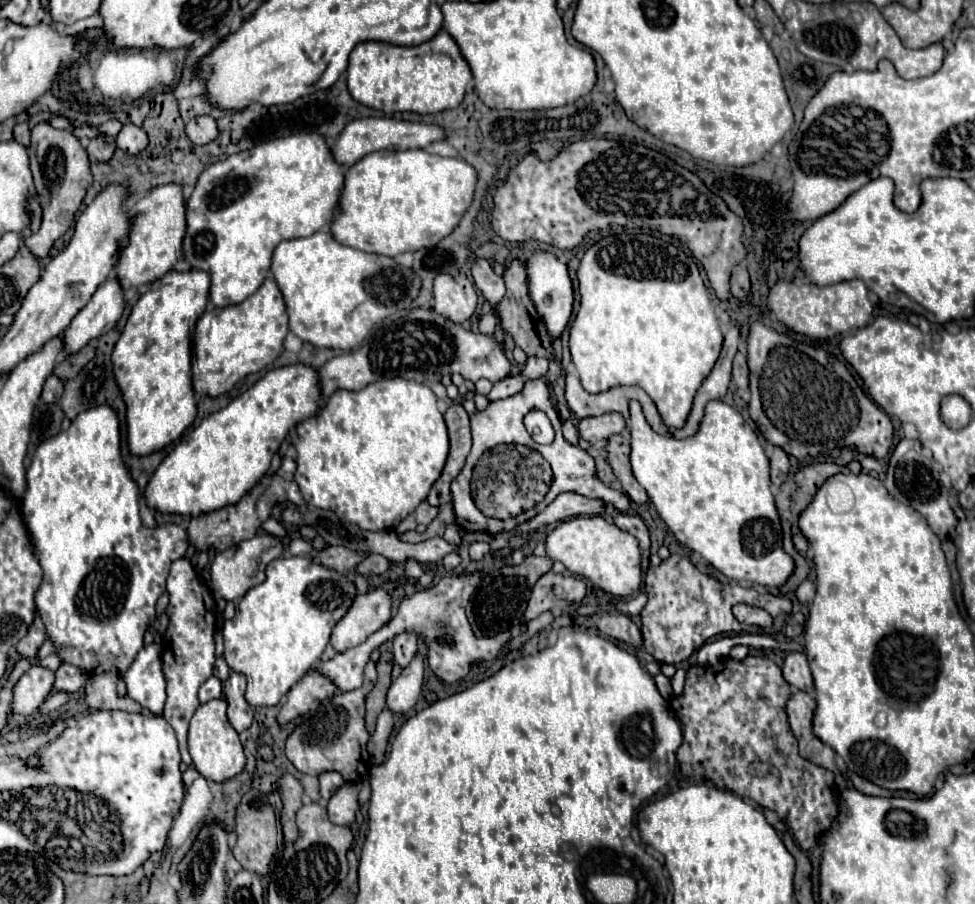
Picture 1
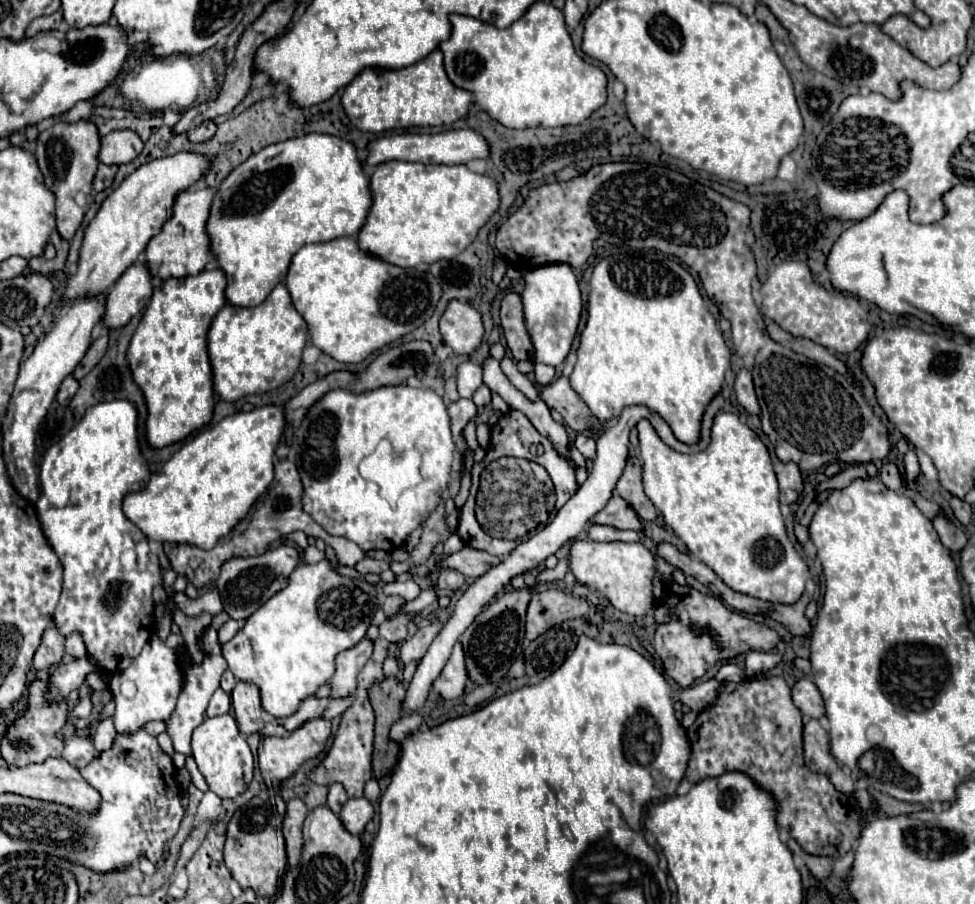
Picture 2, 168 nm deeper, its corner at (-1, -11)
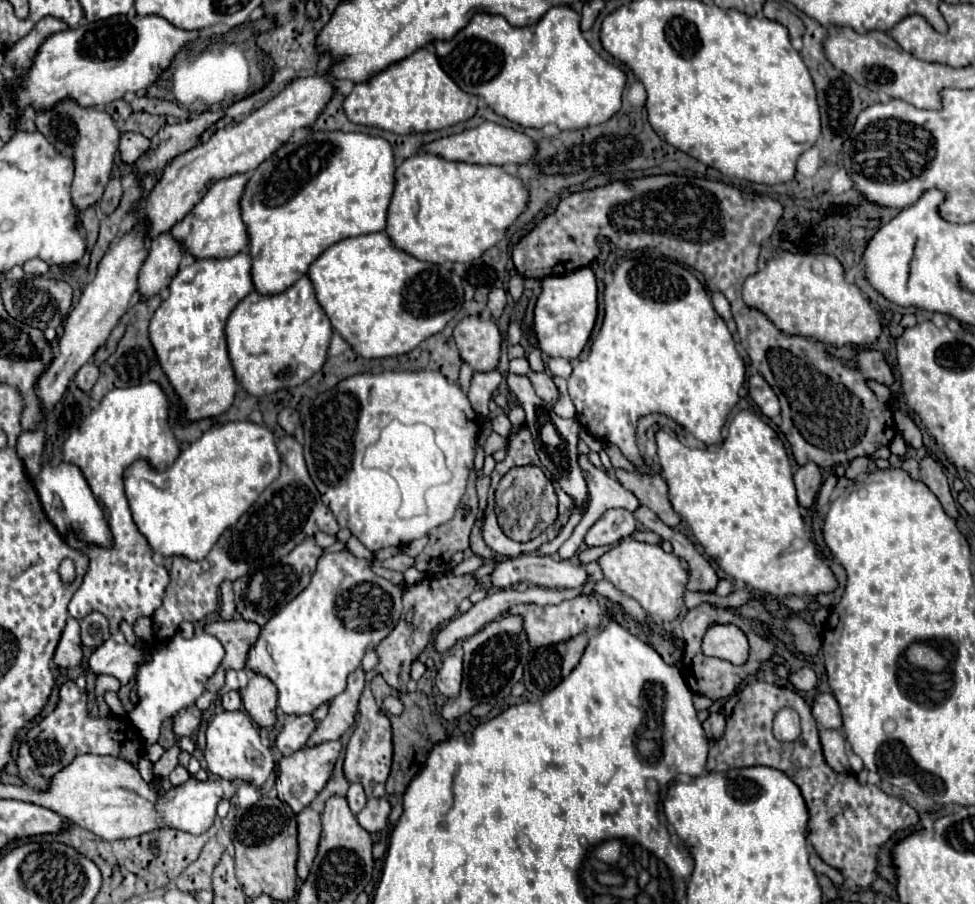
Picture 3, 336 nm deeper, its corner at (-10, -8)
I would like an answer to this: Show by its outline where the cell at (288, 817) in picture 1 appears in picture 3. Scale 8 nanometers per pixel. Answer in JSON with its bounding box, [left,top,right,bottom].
[298,806,320,880]

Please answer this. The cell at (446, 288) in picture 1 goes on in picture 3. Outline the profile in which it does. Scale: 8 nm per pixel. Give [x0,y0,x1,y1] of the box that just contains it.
[454,316,502,370]

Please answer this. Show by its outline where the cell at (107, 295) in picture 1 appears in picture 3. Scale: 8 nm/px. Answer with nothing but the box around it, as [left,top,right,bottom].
[138,232,182,300]

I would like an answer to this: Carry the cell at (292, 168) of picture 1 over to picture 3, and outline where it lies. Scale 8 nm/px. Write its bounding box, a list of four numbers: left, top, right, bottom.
[240,132,394,296]

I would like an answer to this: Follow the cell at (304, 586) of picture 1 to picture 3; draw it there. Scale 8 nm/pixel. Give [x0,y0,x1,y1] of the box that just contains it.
[246,552,402,716]

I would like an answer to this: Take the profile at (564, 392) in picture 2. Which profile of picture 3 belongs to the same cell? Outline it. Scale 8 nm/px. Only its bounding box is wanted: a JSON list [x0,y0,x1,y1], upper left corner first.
[528,372,560,406]

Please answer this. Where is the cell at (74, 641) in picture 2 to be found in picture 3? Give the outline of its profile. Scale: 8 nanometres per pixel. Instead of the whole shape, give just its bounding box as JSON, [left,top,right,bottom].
[80,612,110,648]

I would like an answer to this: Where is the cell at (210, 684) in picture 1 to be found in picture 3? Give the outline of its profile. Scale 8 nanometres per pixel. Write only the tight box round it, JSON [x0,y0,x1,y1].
[222,692,242,710]

